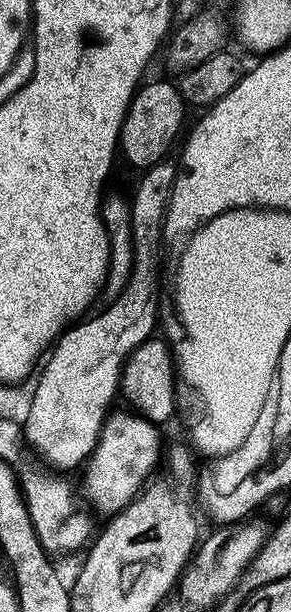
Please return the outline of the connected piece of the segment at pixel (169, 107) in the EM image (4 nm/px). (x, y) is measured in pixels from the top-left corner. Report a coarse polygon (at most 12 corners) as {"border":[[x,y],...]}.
{"border":[[174,81],[140,85],[119,130],[139,172],[164,161],[184,133]]}

